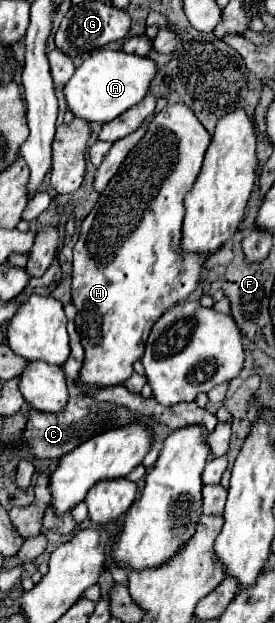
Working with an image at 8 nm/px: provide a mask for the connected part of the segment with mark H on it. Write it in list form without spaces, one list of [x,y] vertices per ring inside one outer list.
[[[184,104],[166,106],[160,114],[148,120],[146,136],[126,156],[118,174],[108,182],[90,214],[82,220],[80,238],[74,246],[72,270],[72,302],[78,310],[76,330],[86,350],[80,380],[88,386],[124,384],[132,376],[132,364],[142,358],[146,338],[154,322],[170,306],[186,300],[196,290],[206,272],[206,254],[190,254],[182,248],[184,194],[194,186],[204,154],[210,144],[210,134],[198,122],[194,112]]]

